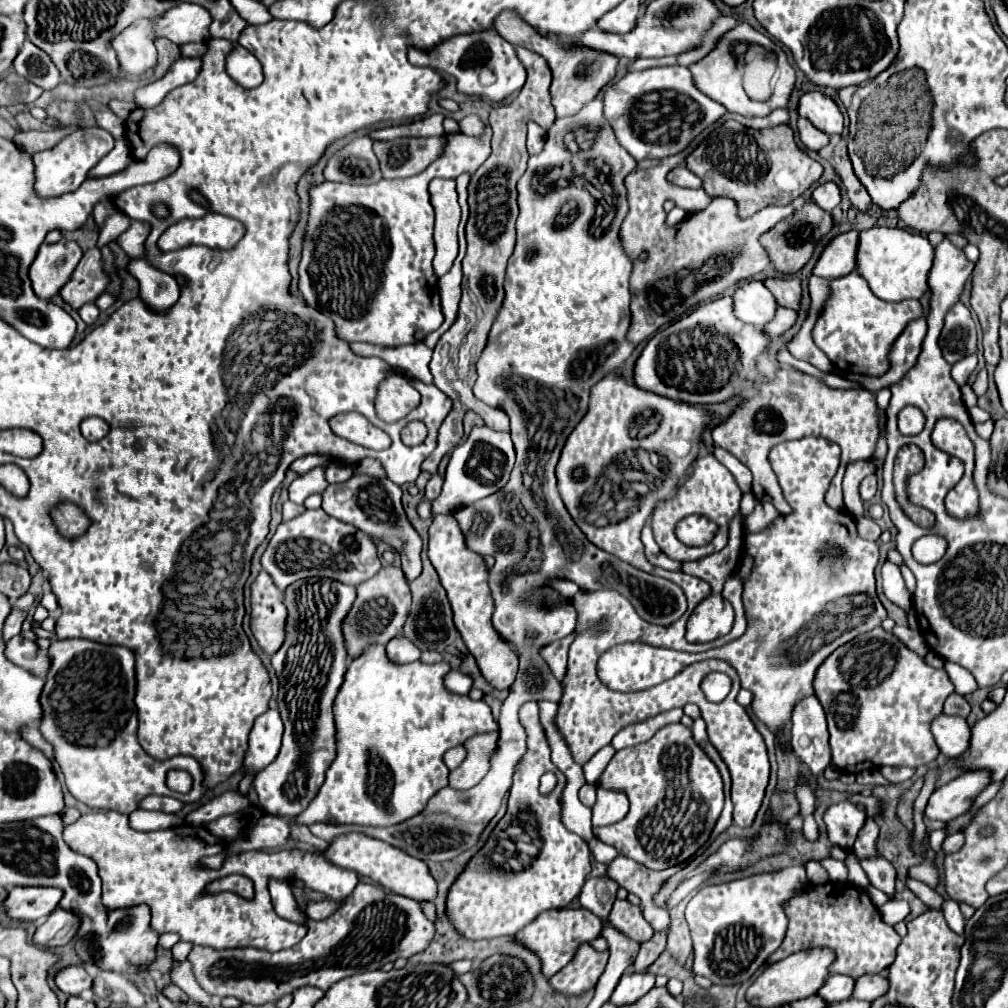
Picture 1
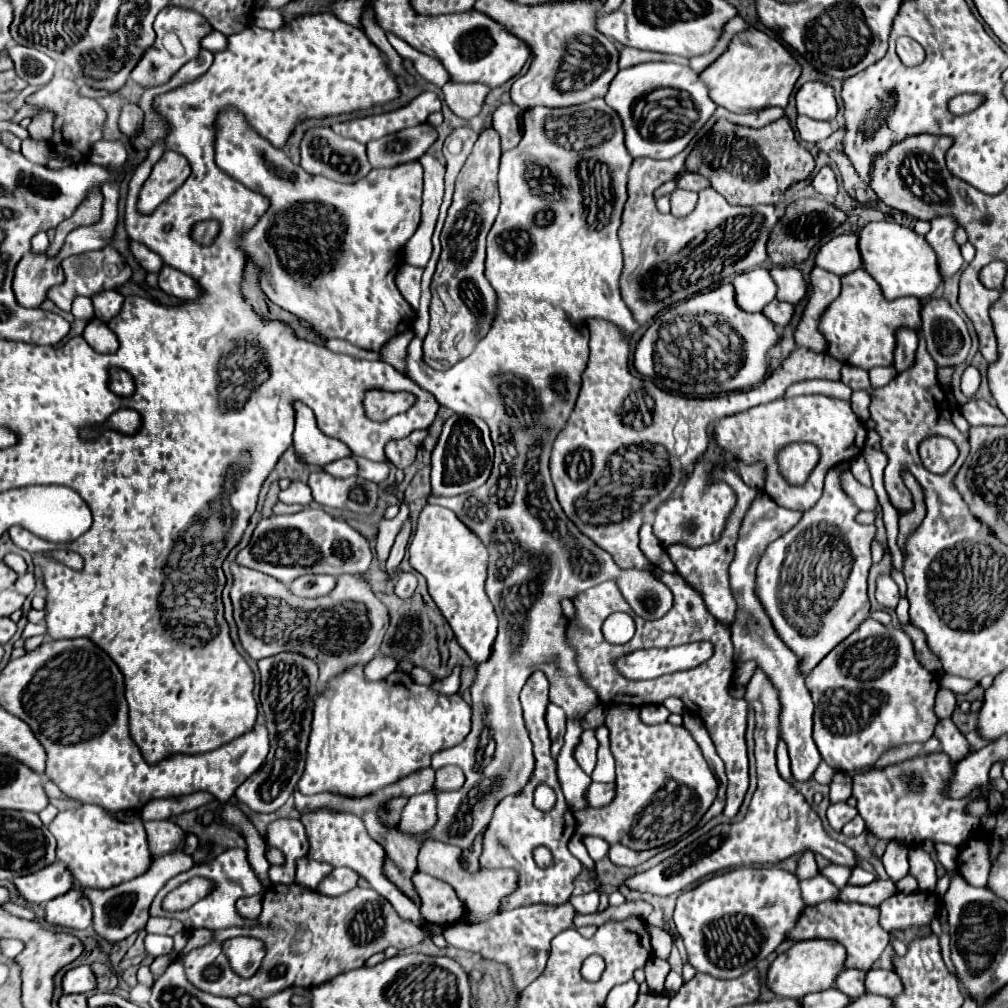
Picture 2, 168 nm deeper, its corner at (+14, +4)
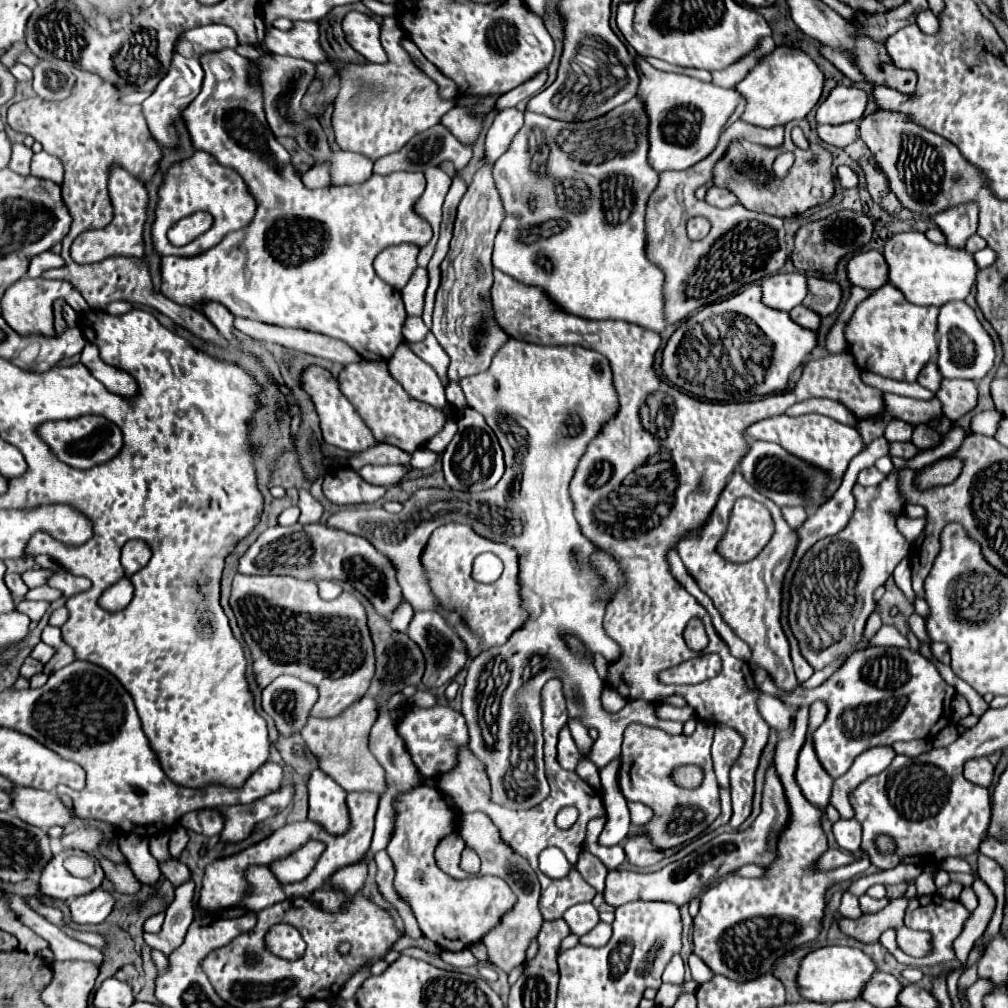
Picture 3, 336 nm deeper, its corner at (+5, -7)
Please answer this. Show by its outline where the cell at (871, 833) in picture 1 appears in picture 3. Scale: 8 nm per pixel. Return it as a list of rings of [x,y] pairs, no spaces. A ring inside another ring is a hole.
[[[799,705],[795,715],[795,727],[791,733],[779,739],[775,769],[785,789],[789,807],[787,827],[777,833],[777,857],[771,865],[763,867],[763,877],[739,877],[727,875],[701,895],[701,909],[693,919],[693,953],[705,961],[705,965],[727,979],[747,981],[771,971],[773,963],[787,951],[807,945],[821,933],[825,917],[827,891],[841,881],[855,879],[865,873],[871,863],[867,855],[845,867],[821,871],[815,867],[819,857],[827,851],[827,837],[821,827],[821,809],[811,807],[795,781],[797,755],[805,743],[809,727],[809,707]]]

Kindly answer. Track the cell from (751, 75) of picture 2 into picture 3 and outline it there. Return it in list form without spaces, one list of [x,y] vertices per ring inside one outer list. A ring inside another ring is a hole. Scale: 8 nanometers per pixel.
[[[781,45],[775,47],[771,55],[763,57],[735,89],[747,99],[747,107],[741,119],[745,123],[771,129],[777,125],[787,125],[795,119],[803,119],[817,105],[823,93],[823,73],[805,51]]]

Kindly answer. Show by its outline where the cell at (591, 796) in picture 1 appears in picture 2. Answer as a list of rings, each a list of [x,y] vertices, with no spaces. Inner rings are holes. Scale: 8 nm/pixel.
[[[592,782],[584,794],[588,806],[602,806],[614,798],[614,784],[596,784]]]

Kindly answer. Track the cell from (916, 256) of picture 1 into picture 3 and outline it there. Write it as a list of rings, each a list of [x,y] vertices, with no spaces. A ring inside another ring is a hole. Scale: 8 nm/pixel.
[[[899,233],[885,243],[883,255],[889,263],[889,281],[901,287],[905,297],[915,305],[943,307],[949,301],[963,301],[977,275],[977,263],[965,249],[951,247],[947,243],[937,245],[925,237],[925,233]]]

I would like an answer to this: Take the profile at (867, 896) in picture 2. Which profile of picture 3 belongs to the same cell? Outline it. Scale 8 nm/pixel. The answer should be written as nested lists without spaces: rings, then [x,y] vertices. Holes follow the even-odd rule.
[[[861,895],[859,903],[861,903],[861,911],[863,913],[877,913],[877,911],[881,911],[889,903],[889,899],[885,897],[885,899],[877,901],[877,899],[871,899],[869,895]]]

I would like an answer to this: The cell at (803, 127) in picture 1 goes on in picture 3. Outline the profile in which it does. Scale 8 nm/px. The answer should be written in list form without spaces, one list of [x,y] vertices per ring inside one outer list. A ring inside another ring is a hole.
[[[855,121],[843,123],[843,125],[819,125],[817,133],[819,133],[821,141],[835,145],[835,147],[847,147],[859,137]]]

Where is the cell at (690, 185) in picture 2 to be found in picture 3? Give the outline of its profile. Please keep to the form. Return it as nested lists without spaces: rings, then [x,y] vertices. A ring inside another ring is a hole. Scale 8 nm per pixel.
[[[711,187],[707,193],[707,203],[719,209],[727,209],[739,203],[739,199],[729,191],[729,189],[721,189],[721,187]]]

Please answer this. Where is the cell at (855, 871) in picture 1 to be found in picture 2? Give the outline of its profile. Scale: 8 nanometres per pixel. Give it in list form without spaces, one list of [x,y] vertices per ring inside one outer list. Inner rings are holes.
[[[860,866],[858,868],[854,868],[852,870],[852,874],[850,874],[850,884],[868,884],[868,882],[872,882],[874,880],[874,874],[870,874],[870,872],[866,872],[866,870],[862,870]]]

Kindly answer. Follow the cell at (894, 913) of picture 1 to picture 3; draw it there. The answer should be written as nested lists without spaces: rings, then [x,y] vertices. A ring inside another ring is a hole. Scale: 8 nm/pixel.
[[[927,895],[927,897],[913,897],[909,901],[909,907],[907,907],[907,913],[905,913],[905,927],[909,929],[915,929],[915,931],[927,931],[933,935],[933,943],[935,943],[935,951],[923,959],[915,959],[915,957],[909,957],[905,955],[899,948],[896,942],[896,933],[893,929],[886,930],[880,937],[879,942],[903,965],[939,965],[939,963],[947,963],[947,961],[953,961],[955,959],[955,951],[953,951],[953,941],[959,937],[959,933],[963,931],[963,925],[965,921],[971,917],[971,911],[965,909],[959,901],[947,901],[943,899],[941,895]]]

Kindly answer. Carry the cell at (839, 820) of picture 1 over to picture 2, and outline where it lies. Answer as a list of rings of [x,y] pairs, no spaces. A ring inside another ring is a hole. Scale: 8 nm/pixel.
[[[836,802],[836,804],[830,804],[828,810],[826,810],[826,818],[830,822],[830,826],[840,832],[844,828],[844,824],[848,824],[854,816],[856,816],[856,808],[848,806],[846,802]]]

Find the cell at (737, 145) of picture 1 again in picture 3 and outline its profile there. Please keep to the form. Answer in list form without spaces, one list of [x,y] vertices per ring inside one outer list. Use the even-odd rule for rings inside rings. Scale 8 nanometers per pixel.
[[[801,119],[801,121],[791,121],[785,127],[785,143],[777,149],[757,147],[747,141],[733,143],[729,147],[727,155],[715,165],[713,183],[733,191],[739,197],[739,203],[743,207],[747,207],[749,211],[767,213],[773,217],[795,217],[811,207],[823,205],[825,201],[829,201],[835,195],[835,179],[831,173],[831,161],[833,161],[833,155],[823,147],[823,143],[815,135],[815,131],[811,131],[807,119]],[[793,127],[803,129],[803,133],[809,141],[809,149],[799,149],[793,145],[793,141],[791,141]],[[785,151],[791,151],[795,155],[795,163],[791,167],[791,173],[785,179],[777,179],[777,175],[773,173],[773,161],[775,161],[775,155],[781,155]],[[811,157],[817,157],[817,165],[809,165]]]

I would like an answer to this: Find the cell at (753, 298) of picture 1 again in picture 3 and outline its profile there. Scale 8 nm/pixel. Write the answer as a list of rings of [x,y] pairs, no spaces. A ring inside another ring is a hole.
[[[777,273],[761,283],[763,303],[779,311],[791,311],[801,305],[807,297],[807,275],[805,273]]]

